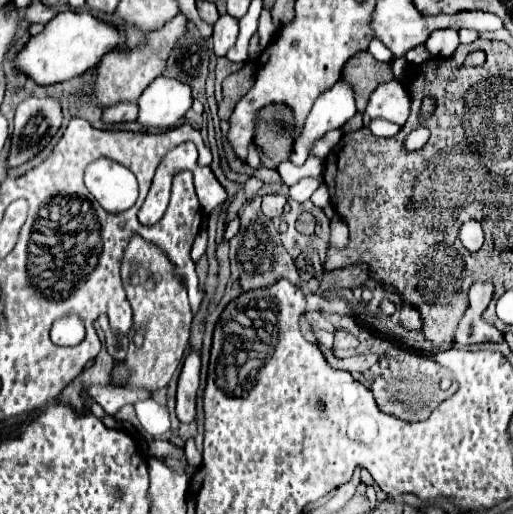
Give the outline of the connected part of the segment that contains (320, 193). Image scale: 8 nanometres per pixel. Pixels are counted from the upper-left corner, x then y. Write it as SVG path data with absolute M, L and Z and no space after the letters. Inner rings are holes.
M322 182L320 184L320 188L312 194L312 198L310 198L312 202L314 202L314 206L318 206L318 208L324 208L324 206L328 206L330 204L330 192L326 190L326 184Z

